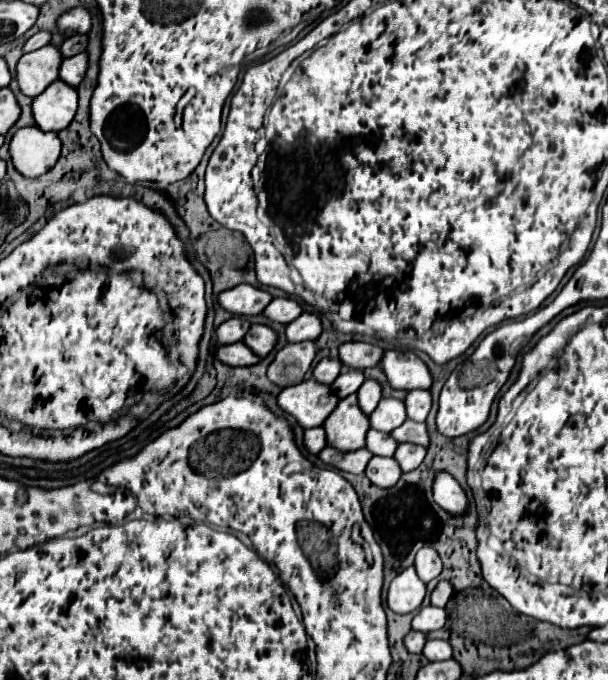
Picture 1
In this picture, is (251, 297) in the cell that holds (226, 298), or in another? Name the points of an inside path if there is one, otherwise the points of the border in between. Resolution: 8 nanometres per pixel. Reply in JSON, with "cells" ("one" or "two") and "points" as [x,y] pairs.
{"cells":"one","points":[[238,294]]}

